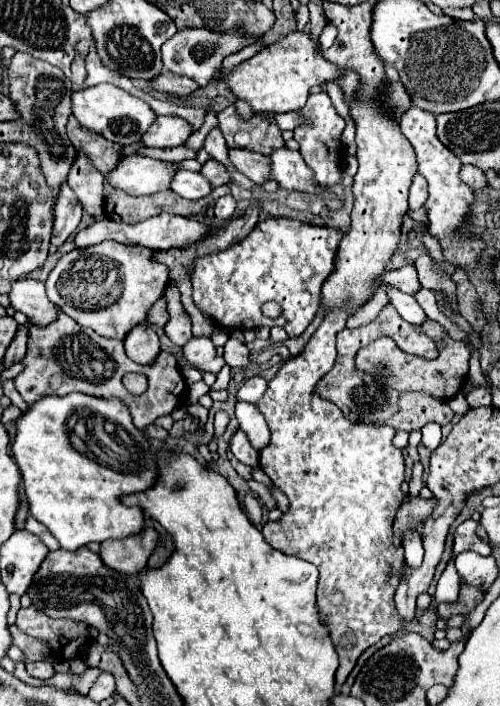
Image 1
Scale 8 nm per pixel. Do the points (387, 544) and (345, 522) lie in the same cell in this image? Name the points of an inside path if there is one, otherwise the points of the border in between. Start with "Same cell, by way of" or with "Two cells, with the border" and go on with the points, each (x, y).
Same cell, by way of (370, 527)

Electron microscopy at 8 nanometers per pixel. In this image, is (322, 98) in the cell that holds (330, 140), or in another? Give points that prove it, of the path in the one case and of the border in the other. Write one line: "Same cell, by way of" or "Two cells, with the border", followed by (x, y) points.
Same cell, by way of (329, 119)

